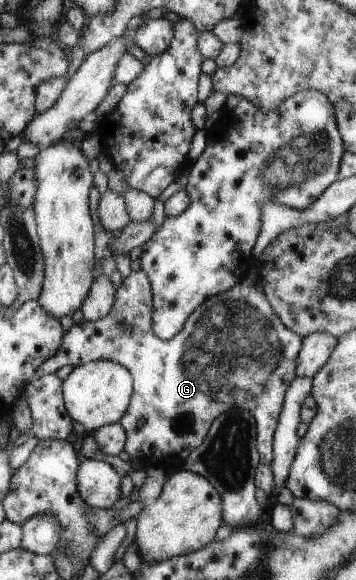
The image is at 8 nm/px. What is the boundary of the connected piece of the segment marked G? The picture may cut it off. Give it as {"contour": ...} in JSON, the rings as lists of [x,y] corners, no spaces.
{"contour":[[[143,270],[130,272],[127,277],[122,278],[121,285],[117,287],[114,293],[114,300],[110,309],[110,312],[95,321],[81,320],[73,325],[64,333],[61,340],[60,347],[51,357],[48,357],[34,373],[34,379],[41,376],[54,373],[63,365],[75,366],[93,361],[93,360],[109,360],[117,362],[119,365],[125,366],[132,374],[132,395],[128,401],[128,408],[124,411],[124,415],[120,417],[119,425],[126,433],[123,450],[130,459],[137,459],[141,461],[145,467],[155,466],[161,468],[164,471],[176,471],[181,469],[181,465],[187,459],[189,453],[193,449],[197,448],[204,440],[204,437],[208,433],[208,429],[212,425],[212,421],[217,416],[227,411],[242,411],[247,410],[253,416],[256,423],[256,450],[259,454],[259,461],[261,464],[269,464],[272,460],[272,437],[275,435],[276,425],[280,423],[280,415],[284,409],[285,392],[289,387],[289,384],[296,379],[296,357],[300,353],[300,349],[303,345],[303,339],[293,330],[286,327],[283,322],[273,313],[271,303],[268,298],[264,296],[259,287],[255,287],[255,283],[251,283],[250,280],[245,277],[243,280],[235,284],[232,288],[229,288],[227,292],[223,292],[219,296],[213,296],[197,307],[191,313],[184,324],[184,327],[176,333],[175,336],[168,340],[162,340],[158,338],[152,330],[152,300],[151,300],[151,285],[148,280],[147,274]]]}

